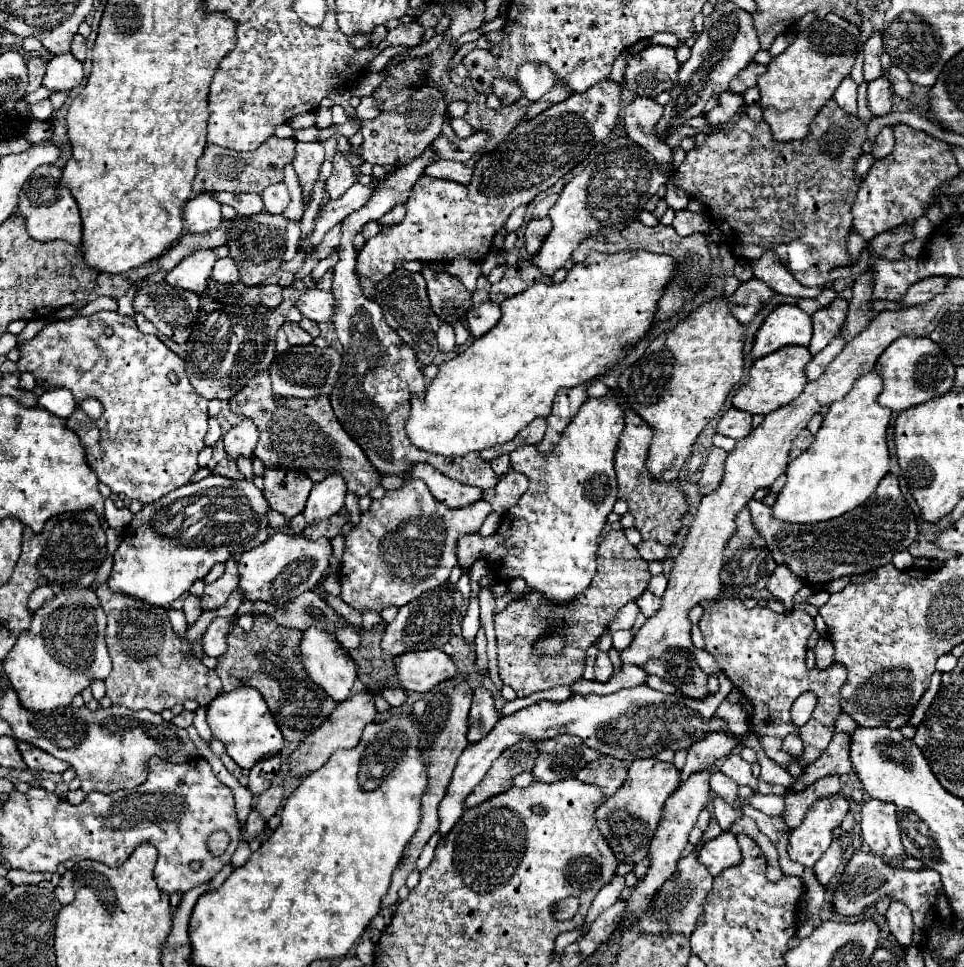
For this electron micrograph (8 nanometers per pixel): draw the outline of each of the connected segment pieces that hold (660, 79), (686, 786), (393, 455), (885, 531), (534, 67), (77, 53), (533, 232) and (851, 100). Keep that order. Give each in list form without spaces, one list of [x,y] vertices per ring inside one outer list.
[[[647,46],[643,52],[629,56],[625,68],[625,84],[637,96],[655,98],[677,84],[679,62],[673,48]]]
[[[709,768],[709,770],[703,770],[703,772],[693,774],[689,780],[681,782],[681,786],[677,788],[677,792],[667,800],[667,804],[665,804],[665,808],[663,808],[663,818],[661,818],[661,822],[659,822],[659,828],[657,828],[657,832],[655,832],[655,836],[653,836],[653,840],[651,840],[651,848],[649,848],[651,866],[649,866],[645,878],[637,882],[635,892],[629,896],[629,900],[627,900],[627,910],[625,910],[623,918],[625,918],[625,916],[627,916],[627,918],[637,918],[637,914],[641,914],[641,912],[647,908],[647,904],[649,904],[649,900],[653,898],[653,894],[657,892],[657,888],[659,888],[667,878],[671,878],[671,876],[675,874],[675,870],[677,870],[677,860],[681,858],[683,848],[687,846],[689,832],[693,830],[699,812],[701,812],[701,810],[709,804],[709,800],[711,800],[711,792],[709,792],[709,774],[711,774],[711,772],[713,772],[713,770]]]
[[[433,146],[421,154],[421,158],[413,158],[409,166],[395,168],[383,180],[377,182],[373,190],[373,198],[361,208],[341,220],[341,244],[339,244],[339,276],[333,278],[333,294],[337,298],[337,308],[333,316],[333,326],[337,332],[339,342],[343,344],[343,364],[339,370],[337,386],[331,392],[331,406],[335,416],[347,430],[347,434],[363,448],[371,464],[381,474],[395,474],[405,476],[415,462],[429,462],[441,474],[471,486],[479,486],[483,490],[493,488],[497,482],[497,474],[493,472],[491,464],[479,458],[479,452],[471,452],[469,456],[437,456],[425,450],[417,450],[405,432],[405,420],[409,418],[409,398],[411,394],[423,394],[427,380],[419,368],[417,356],[405,342],[401,342],[399,334],[389,328],[385,322],[381,308],[375,300],[363,296],[359,286],[359,276],[355,270],[357,264],[357,250],[353,246],[353,238],[361,230],[361,226],[369,220],[379,220],[391,208],[405,204],[417,178],[423,176],[425,166],[429,162],[437,162],[437,154],[433,154]]]
[[[887,474],[879,482],[875,498],[839,518],[819,524],[797,526],[779,522],[771,516],[769,506],[757,500],[751,500],[747,508],[751,512],[753,526],[757,526],[757,532],[761,532],[761,538],[765,540],[775,562],[791,568],[793,574],[807,580],[805,584],[825,584],[839,576],[855,576],[865,570],[879,568],[891,562],[895,552],[909,548],[917,538],[915,516],[911,514],[893,474]]]
[[[527,62],[519,68],[517,80],[521,82],[521,88],[525,90],[525,98],[531,102],[541,100],[555,84],[555,76],[551,68],[543,64],[533,64],[533,62]]]
[[[75,34],[75,38],[73,38],[73,42],[71,42],[71,54],[77,58],[77,60],[85,60],[85,50],[87,50],[87,46],[85,46],[85,38],[81,36],[81,34]]]
[[[547,216],[541,220],[531,220],[525,226],[525,250],[527,250],[527,254],[531,254],[531,256],[537,254],[541,240],[549,234],[549,228],[551,228],[551,220]]]
[[[847,76],[847,78],[839,84],[839,88],[835,90],[835,96],[833,96],[833,98],[837,100],[837,104],[839,104],[845,112],[857,114],[857,84],[851,80],[851,76]]]

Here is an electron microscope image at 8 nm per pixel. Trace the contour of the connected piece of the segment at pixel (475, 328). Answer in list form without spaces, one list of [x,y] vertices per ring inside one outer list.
[[[487,300],[481,302],[477,306],[471,306],[467,312],[467,320],[469,320],[469,330],[475,338],[483,336],[485,332],[489,332],[501,318],[501,308],[499,304]]]

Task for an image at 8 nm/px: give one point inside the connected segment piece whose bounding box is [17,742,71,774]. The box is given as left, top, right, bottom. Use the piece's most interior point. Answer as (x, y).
(36, 759)

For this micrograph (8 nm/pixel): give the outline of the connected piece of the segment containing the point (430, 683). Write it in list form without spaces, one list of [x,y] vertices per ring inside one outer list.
[[[439,648],[401,654],[401,658],[393,658],[395,676],[405,690],[427,692],[441,680],[455,676],[453,660]]]

